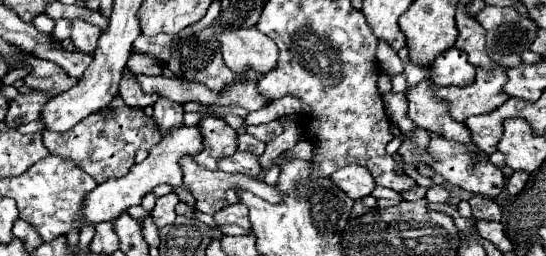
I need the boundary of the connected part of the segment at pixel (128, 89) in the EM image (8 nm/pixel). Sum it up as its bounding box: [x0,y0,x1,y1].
[120,67,158,107]

